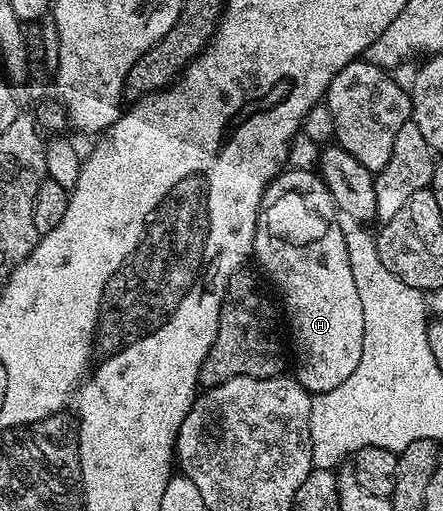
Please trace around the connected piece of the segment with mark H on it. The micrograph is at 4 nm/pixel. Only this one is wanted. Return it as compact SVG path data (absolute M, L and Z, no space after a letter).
M284 169L283 173L278 174L263 189L263 199L260 202L257 226L255 228L253 258L254 261L259 261L260 268L271 277L272 284L279 289L279 294L283 297L283 310L287 313L287 322L291 325L291 338L295 341L295 371L293 371L293 377L312 396L329 392L333 388L337 388L337 384L341 384L344 380L349 380L349 375L353 373L353 368L357 368L357 360L361 360L361 348L365 340L365 316L361 312L361 296L357 296L357 284L353 284L353 268L349 268L349 252L345 252L345 240L348 235L339 227L339 221L341 221L341 218L335 209L335 202L331 198L329 188L319 177L318 173L313 170Z

